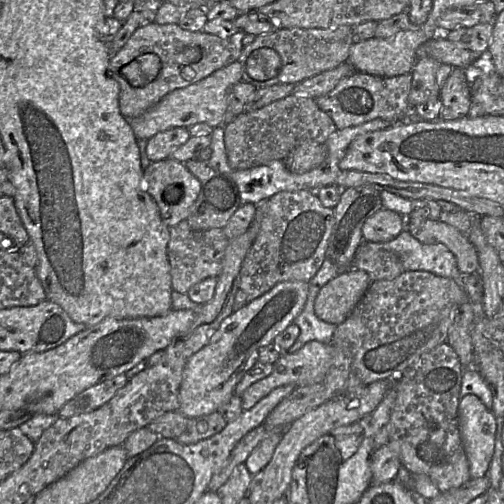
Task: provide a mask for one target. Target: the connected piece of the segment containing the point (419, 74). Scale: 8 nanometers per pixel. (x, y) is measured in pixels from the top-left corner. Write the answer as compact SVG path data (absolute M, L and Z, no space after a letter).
M418 58L411 71L412 84L408 97L413 108L430 99L440 97L441 88L436 81L439 66L440 62L434 58Z

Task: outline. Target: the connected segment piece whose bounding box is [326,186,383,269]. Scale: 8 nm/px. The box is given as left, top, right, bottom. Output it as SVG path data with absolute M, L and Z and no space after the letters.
M372 186L343 189L341 199L334 208L334 225L326 251L326 257L341 269L350 269L359 246L364 242L362 235L364 223L382 208L380 191Z

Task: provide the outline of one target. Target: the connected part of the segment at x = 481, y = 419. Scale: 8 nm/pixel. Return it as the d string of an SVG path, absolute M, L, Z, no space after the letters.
M474 394L459 402L459 427L471 479L487 475L495 451L497 423L494 413Z

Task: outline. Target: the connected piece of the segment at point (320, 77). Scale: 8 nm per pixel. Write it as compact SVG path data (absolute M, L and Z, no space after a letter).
M344 62L333 69L326 70L295 84L292 94L298 97L316 99L332 91L343 78L355 72L358 71L350 62Z

